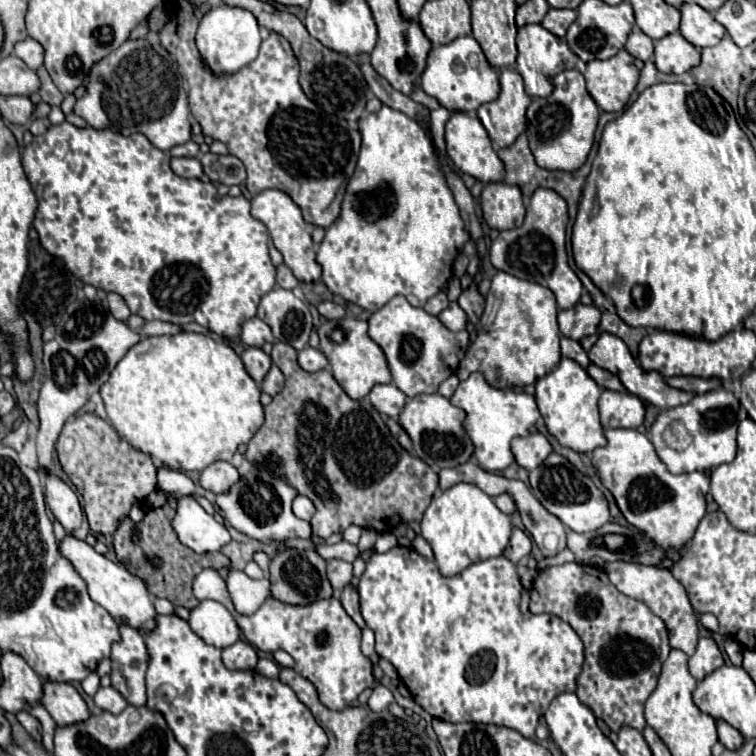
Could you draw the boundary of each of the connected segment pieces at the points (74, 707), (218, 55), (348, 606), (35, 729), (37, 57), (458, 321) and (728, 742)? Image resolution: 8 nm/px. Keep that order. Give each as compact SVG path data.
M44 679L42 687L44 687L44 695L40 703L46 707L46 711L52 715L52 719L58 725L72 725L90 717L84 699L70 683Z
M216 7L210 13L206 13L198 25L196 33L196 45L204 57L204 61L212 67L212 71L218 73L236 73L244 65L256 59L260 49L260 27L256 17L240 7Z
M346 585L346 587L344 587L340 601L342 601L342 605L344 605L346 613L352 617L352 621L354 621L360 629L364 629L366 625L364 625L364 619L362 619L362 615L360 615L360 607L358 607L358 593L356 593L356 589L354 589L352 585Z
M20 711L20 713L16 713L16 719L18 719L20 725L32 735L32 739L34 739L36 743L42 743L42 727L40 727L40 721L38 721L36 717L28 715L26 711Z
M26 37L24 41L16 43L14 55L20 57L32 71L36 71L36 69L44 63L44 49L42 49L42 45L40 45L36 39L32 39L32 37Z
M450 303L450 305L438 315L438 319L440 319L450 331L462 331L462 329L466 329L466 325L468 325L466 313L464 313L464 309L462 309L458 303Z
M718 721L718 741L720 741L726 749L736 751L736 747L742 747L744 737L742 737L734 727L730 727L726 721Z

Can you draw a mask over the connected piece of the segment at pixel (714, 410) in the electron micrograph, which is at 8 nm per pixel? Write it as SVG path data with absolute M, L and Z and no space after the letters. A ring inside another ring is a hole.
M708 391L696 395L692 403L664 409L648 431L656 455L664 461L667 469L673 474L686 471L712 471L718 465L730 463L736 457L736 431L740 401L730 391Z

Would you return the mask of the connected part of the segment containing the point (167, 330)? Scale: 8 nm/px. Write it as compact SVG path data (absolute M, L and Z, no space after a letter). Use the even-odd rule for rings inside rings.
M146 321L144 327L138 331L142 337L148 335L170 335L170 333L180 333L182 329L178 325L172 323L164 323L164 321Z

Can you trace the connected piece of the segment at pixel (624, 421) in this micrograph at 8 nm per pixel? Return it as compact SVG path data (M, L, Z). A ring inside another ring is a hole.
M604 389L598 401L600 419L604 429L610 427L632 427L644 423L644 403L640 397L628 391L610 391Z

